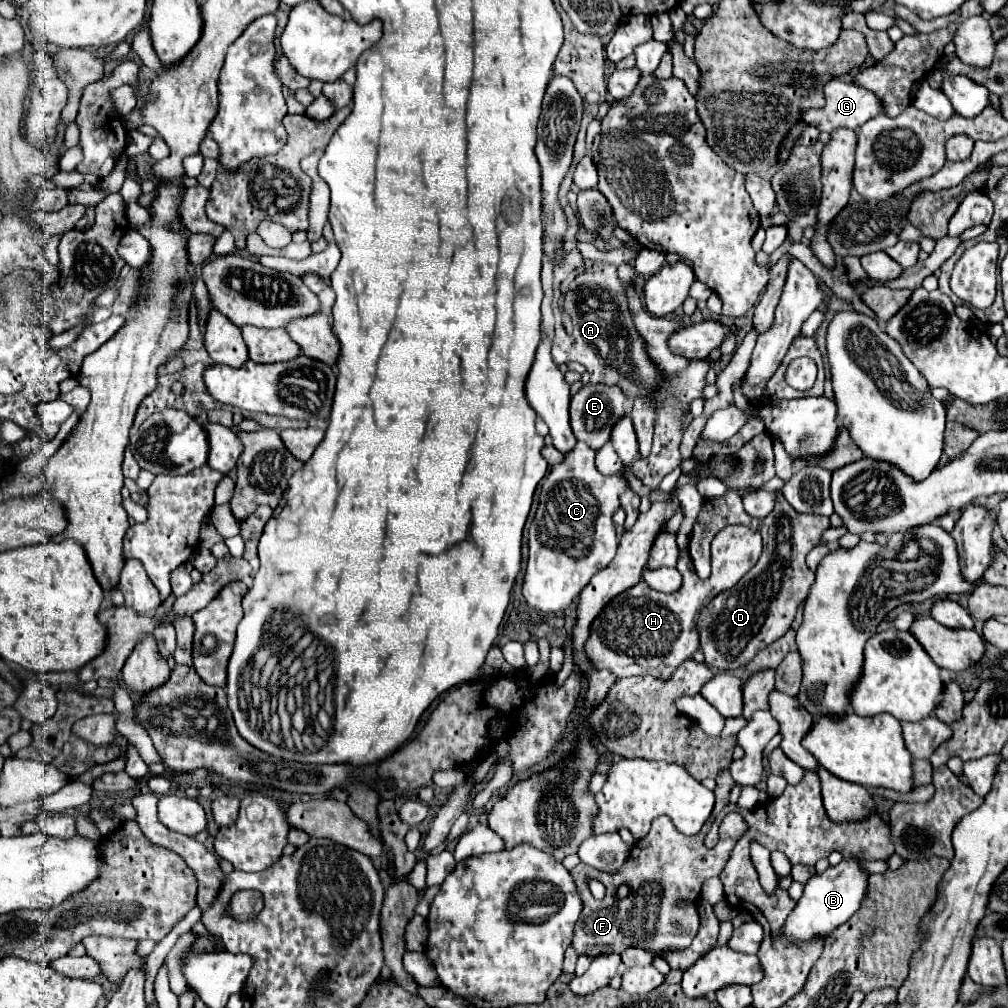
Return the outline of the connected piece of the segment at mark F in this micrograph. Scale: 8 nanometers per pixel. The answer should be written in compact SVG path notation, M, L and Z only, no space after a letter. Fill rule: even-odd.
M730 813L720 827L720 841L714 849L704 845L704 837L710 831L712 819L706 821L704 829L694 835L682 835L668 817L658 817L652 821L650 833L636 843L632 849L624 869L616 875L600 873L584 863L578 863L570 875L574 877L584 909L580 921L574 929L572 947L578 955L598 957L602 953L622 953L628 947L642 947L658 957L662 951L684 951L692 943L700 927L698 901L702 883L710 877L718 877L724 869L730 851L738 843L738 839L748 831L748 823L740 813ZM588 877L600 879L606 885L606 897L596 901L588 889ZM620 885L630 885L630 895L626 899L616 897L616 889Z

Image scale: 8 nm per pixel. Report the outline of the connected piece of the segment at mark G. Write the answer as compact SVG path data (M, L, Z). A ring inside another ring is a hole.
M832 79L832 81L828 81L828 85L824 89L824 95L826 95L826 105L822 109L808 109L808 113L804 113L804 121L806 121L806 125L814 125L814 127L818 127L820 131L826 131L826 133L832 133L840 127L856 131L868 119L886 113L884 103L872 91L868 91L864 87L858 87L856 83L844 83L840 79Z

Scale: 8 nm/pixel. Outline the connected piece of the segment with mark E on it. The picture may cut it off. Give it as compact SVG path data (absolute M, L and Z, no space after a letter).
M584 385L570 403L570 427L578 441L584 441L590 449L598 451L604 443L608 443L608 433L612 431L612 421L624 415L624 405L628 397L622 395L620 389L612 389L608 385Z

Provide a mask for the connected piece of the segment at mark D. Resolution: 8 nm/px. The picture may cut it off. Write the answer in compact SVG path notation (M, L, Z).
M778 493L774 511L764 519L712 517L712 521L694 521L688 551L698 575L710 573L710 543L724 525L746 525L758 529L764 539L760 563L756 563L756 567L752 567L736 587L710 601L698 619L704 663L722 671L736 671L748 665L760 649L768 647L790 629L798 605L806 599L808 589L814 583L814 573L806 565L806 555L814 547L822 545L822 533L830 529L830 519L796 513Z

